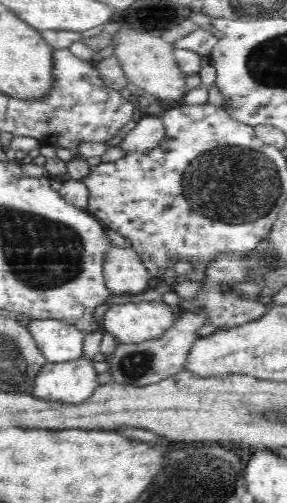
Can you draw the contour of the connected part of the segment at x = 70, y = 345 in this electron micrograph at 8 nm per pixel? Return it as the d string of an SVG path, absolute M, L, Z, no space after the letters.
M60 318L32 320L26 327L49 362L65 362L85 357L85 333Z

